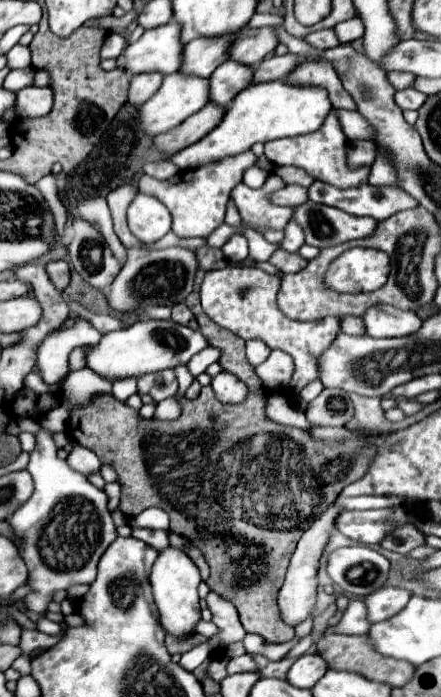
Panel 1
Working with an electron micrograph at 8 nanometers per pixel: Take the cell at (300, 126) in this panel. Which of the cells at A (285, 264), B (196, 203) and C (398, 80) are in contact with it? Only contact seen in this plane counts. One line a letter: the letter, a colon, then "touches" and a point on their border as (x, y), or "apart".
A: apart
B: touches (215, 162)
C: apart

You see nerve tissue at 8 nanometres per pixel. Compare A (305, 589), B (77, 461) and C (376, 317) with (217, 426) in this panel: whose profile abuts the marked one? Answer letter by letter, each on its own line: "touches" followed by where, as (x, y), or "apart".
A: touches (288, 566)
B: touches (90, 450)
C: apart

